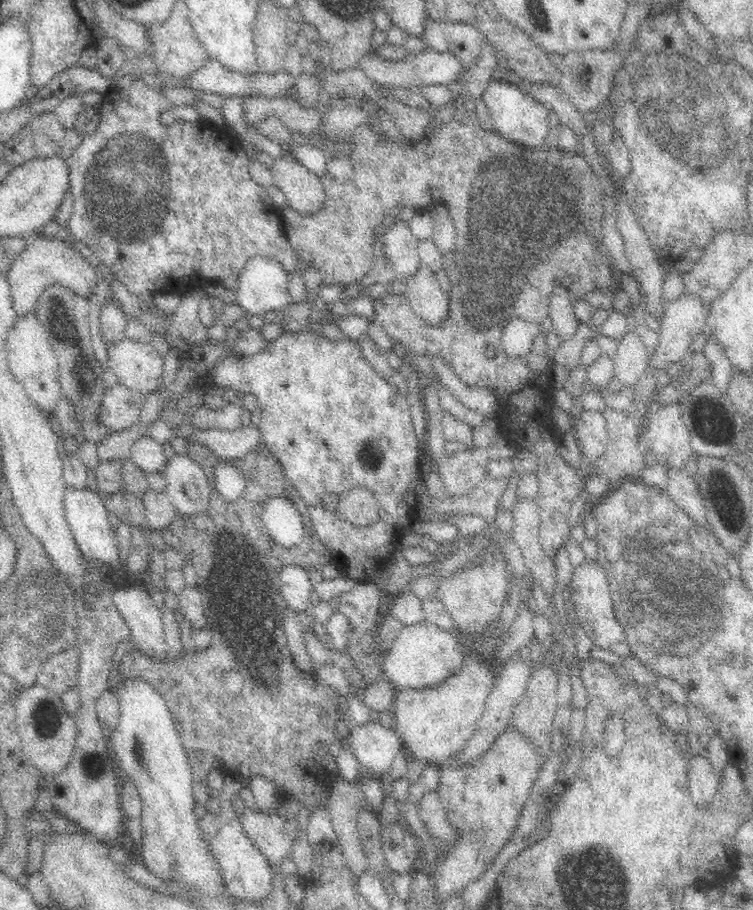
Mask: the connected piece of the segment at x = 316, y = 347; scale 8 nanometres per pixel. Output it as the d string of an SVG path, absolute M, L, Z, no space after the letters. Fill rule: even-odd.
M310 330L310 332L296 332L296 334L282 334L278 340L269 341L268 346L264 350L254 355L234 356L231 359L224 359L219 361L211 370L210 376L213 379L213 384L220 388L228 387L239 394L250 394L258 397L259 411L262 413L262 421L259 424L259 432L261 435L261 443L265 448L272 453L276 462L280 464L283 475L287 482L298 490L299 495L304 498L306 506L310 506L309 514L314 514L314 522L312 528L317 532L334 532L334 534L317 534L320 541L324 544L326 551L330 554L329 562L337 567L337 570L345 576L349 576L352 580L357 582L371 581L371 579L380 571L382 571L390 559L396 558L398 549L396 546L402 538L402 534L406 532L406 528L415 519L419 520L418 516L418 496L417 490L420 482L423 480L422 468L422 449L418 445L418 438L414 430L411 412L409 411L409 404L407 399L400 395L396 385L386 379L384 375L380 374L375 368L362 356L360 347L352 339L340 337L332 340L320 336L318 333ZM356 488L365 488L373 494L376 503L376 520L370 524L354 524L346 526L328 526L324 524L324 516L326 510L318 512L320 508L326 508L324 503L324 496L346 494L350 490Z

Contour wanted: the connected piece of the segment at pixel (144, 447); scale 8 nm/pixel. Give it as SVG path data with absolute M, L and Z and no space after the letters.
M149 437L136 438L129 456L131 462L145 474L163 473L167 466L164 446Z

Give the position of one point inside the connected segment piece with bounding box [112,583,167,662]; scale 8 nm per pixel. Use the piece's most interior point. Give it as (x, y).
(134, 603)

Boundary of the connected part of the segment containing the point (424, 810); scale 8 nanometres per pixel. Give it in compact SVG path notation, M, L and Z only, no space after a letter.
M424 791L422 797L419 799L417 804L417 815L420 822L424 825L424 828L438 841L453 842L457 837L455 836L455 830L447 823L447 818L440 802L437 791Z

